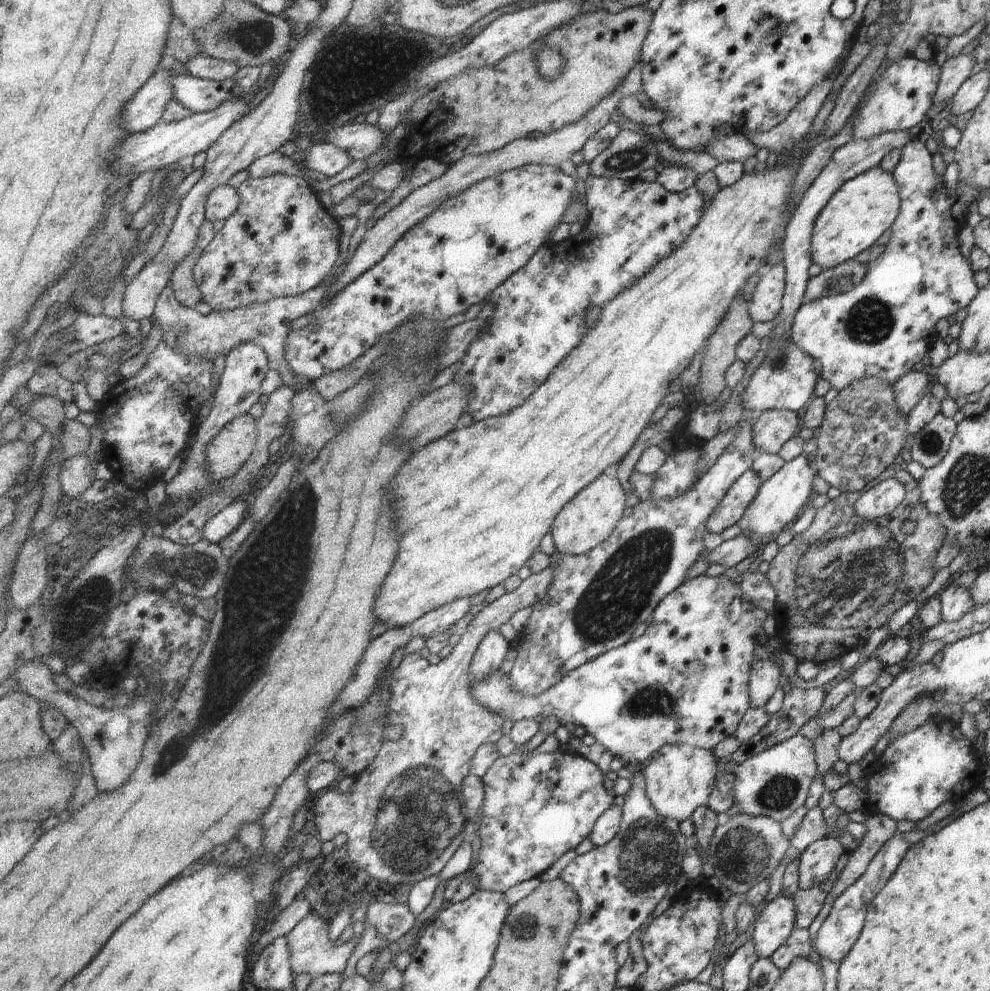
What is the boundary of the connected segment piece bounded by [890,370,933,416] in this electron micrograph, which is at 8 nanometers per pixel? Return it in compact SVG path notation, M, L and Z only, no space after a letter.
M911 370L890 384L899 412L906 416L921 400L921 396L925 394L925 390L931 381L933 379L925 372Z

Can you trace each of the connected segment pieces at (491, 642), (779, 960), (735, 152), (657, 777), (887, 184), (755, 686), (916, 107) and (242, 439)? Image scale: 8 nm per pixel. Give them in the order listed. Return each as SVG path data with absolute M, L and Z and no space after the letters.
M499 630L489 632L475 652L470 666L472 676L477 680L493 676L505 662L507 652L509 652L509 642L505 640L503 634L500 634Z
M793 928L785 942L768 959L780 972L783 972L793 958L808 956L811 950L813 950L813 942L809 938L808 929Z
M735 133L730 137L720 135L715 140L710 140L707 144L707 154L710 154L717 162L739 162L743 164L747 158L755 156L757 148L749 142L743 135Z
M676 744L662 748L659 756L650 761L645 768L647 796L655 810L667 818L683 822L691 819L698 808L707 805L707 796L714 787L717 772L715 758L709 750L688 744Z
M873 167L853 178L847 180L829 197L827 204L823 205L821 212L817 214L811 236L809 236L809 258L811 264L817 264L821 269L836 267L838 264L845 262L865 248L869 248L887 228L893 224L897 212L899 212L899 195L897 184L890 172L885 172L882 168Z
M770 659L755 660L750 668L750 708L764 707L780 682L777 664Z
M909 54L903 56L897 62L893 62L893 64L887 64L887 66L883 66L883 62L885 62L884 59L881 60L877 71L873 72L873 76L869 80L869 85L864 91L863 102L859 102L855 106L857 112L855 112L855 118L851 122L851 138L847 140L847 143L853 142L853 140L867 140L867 138L884 132L909 130L917 122L921 122L923 116L930 115L929 104L931 104L931 98L933 98L940 74L939 67L935 65L934 61L931 59L919 60L913 54Z
M247 413L223 428L221 434L215 437L214 443L209 444L206 452L207 462L209 462L209 474L211 474L215 484L225 478L233 478L235 474L239 474L255 450L257 432L257 419Z

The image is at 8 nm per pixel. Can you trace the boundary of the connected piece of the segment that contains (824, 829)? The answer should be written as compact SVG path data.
M817 806L808 809L803 815L801 822L797 824L797 828L793 830L791 840L788 840L793 848L797 848L800 851L805 850L808 844L833 834L831 829L825 824L823 817L821 817L822 811Z

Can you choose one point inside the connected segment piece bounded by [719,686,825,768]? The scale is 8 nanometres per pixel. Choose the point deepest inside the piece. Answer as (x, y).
(798, 705)

